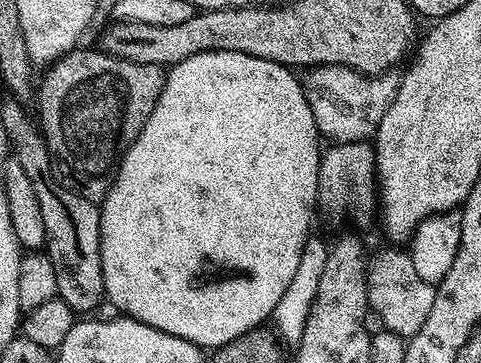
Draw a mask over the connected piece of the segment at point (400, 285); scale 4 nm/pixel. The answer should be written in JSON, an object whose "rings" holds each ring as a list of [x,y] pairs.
{"rings":[[[394,247],[378,258],[373,258],[366,274],[366,290],[370,300],[369,308],[383,321],[389,332],[407,339],[415,337],[424,327],[424,319],[428,319],[428,311],[432,311],[435,286],[431,282],[420,279],[416,267],[412,264],[409,252],[402,247]]]}

